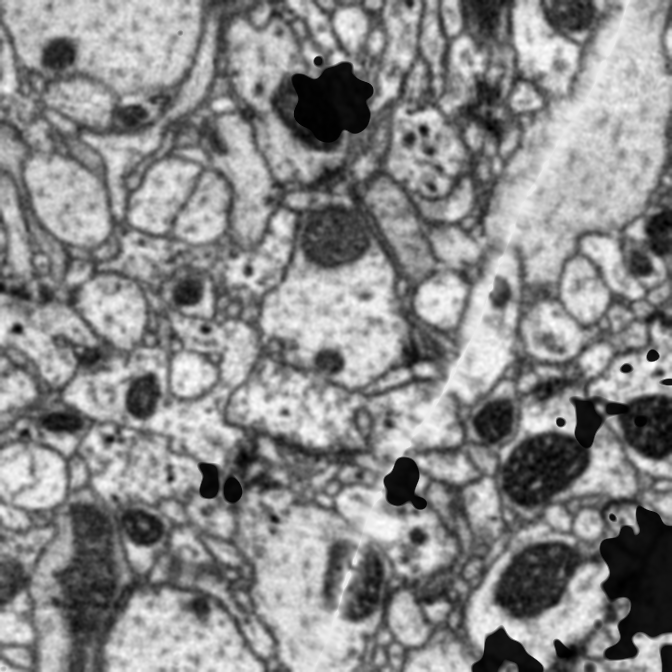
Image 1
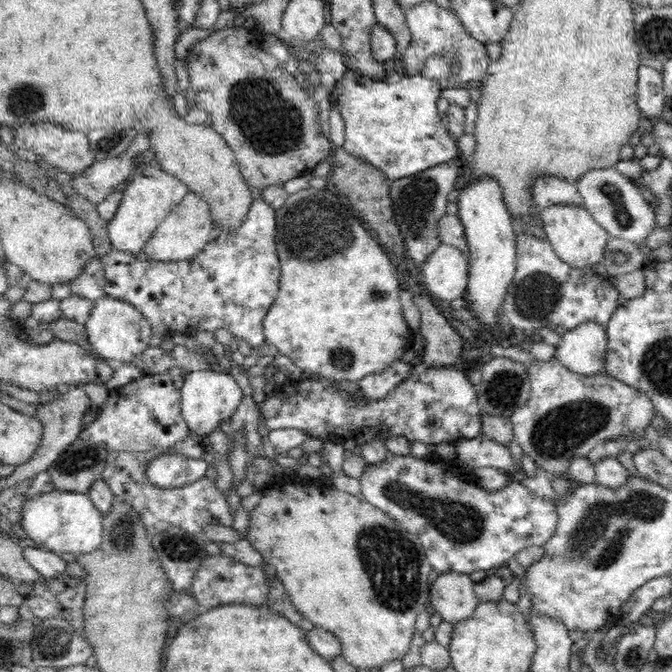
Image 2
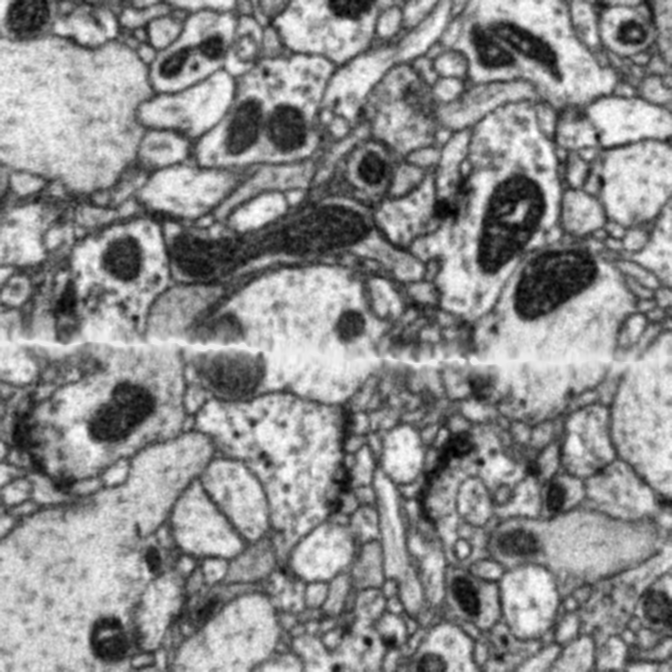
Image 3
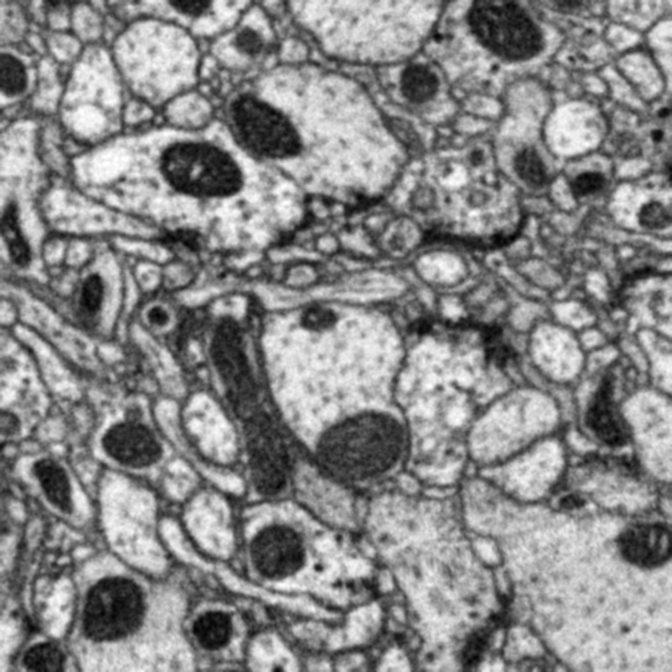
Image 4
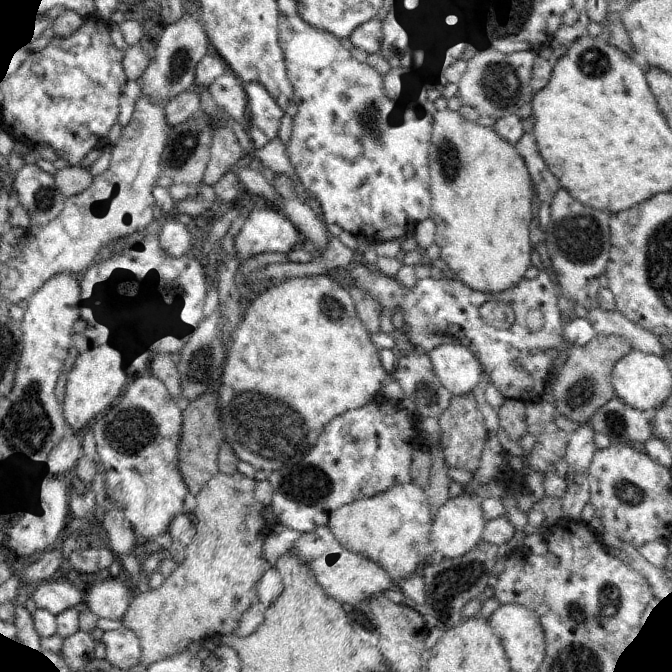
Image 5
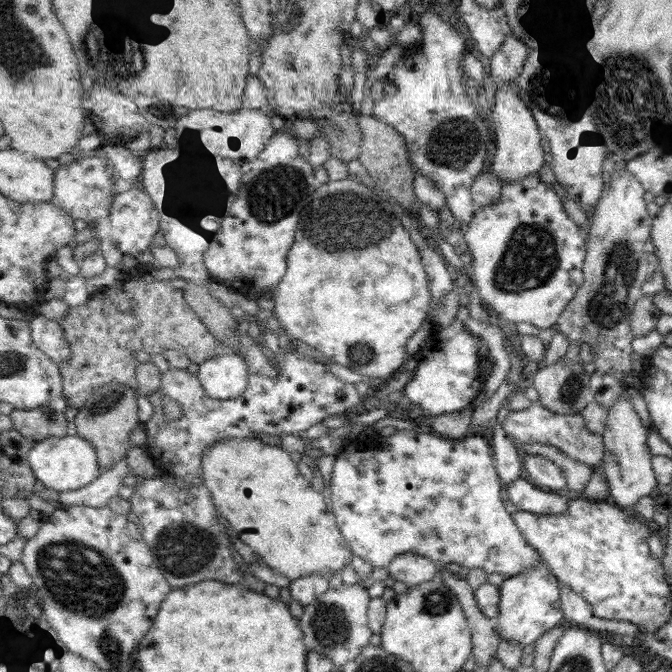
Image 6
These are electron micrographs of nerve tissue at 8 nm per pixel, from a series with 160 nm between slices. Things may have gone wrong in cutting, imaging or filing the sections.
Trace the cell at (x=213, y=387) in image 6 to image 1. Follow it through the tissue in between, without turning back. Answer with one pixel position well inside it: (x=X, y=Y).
(x=192, y=375)

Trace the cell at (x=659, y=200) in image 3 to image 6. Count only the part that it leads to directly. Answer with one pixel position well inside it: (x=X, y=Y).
(x=427, y=627)

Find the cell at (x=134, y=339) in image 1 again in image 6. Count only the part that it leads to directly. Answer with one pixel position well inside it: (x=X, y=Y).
(x=135, y=221)

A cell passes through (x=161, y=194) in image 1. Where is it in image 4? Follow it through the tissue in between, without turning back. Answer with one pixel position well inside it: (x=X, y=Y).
(x=530, y=476)

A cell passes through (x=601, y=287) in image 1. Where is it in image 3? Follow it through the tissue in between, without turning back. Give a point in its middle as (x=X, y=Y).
(x=196, y=109)

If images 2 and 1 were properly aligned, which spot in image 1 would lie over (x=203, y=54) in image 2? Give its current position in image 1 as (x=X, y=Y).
(x=252, y=39)

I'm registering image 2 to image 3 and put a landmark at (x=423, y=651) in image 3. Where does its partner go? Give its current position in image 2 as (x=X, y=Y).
(x=19, y=412)

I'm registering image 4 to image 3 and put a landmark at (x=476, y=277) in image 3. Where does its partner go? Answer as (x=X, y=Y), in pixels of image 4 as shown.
(x=263, y=196)

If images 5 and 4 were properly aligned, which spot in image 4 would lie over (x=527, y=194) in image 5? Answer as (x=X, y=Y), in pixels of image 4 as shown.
(x=352, y=99)

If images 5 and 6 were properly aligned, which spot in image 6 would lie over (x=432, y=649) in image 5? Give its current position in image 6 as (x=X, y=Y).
(x=85, y=125)

